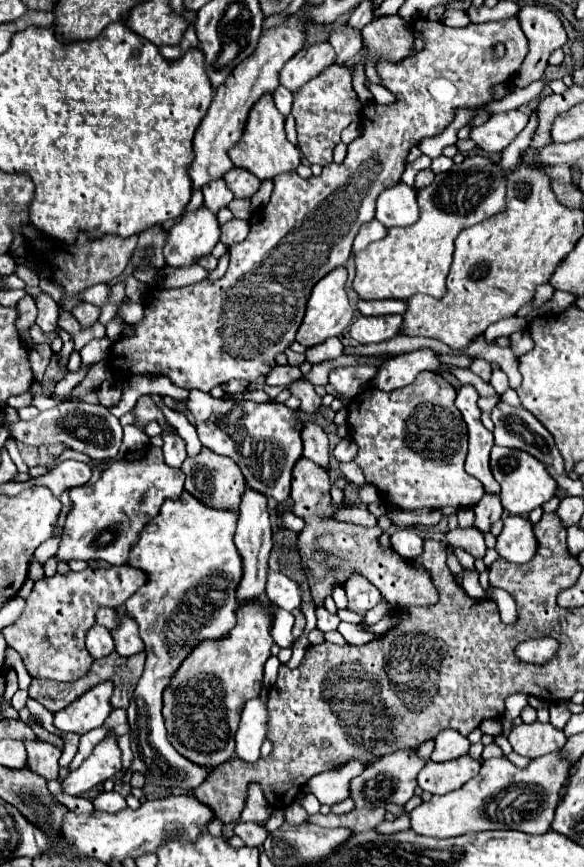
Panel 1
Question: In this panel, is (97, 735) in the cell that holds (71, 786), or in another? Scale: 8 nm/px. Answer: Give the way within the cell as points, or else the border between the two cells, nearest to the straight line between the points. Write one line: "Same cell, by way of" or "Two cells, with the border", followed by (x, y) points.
Two cells, with the border (70, 772), (79, 769), (82, 763), (92, 755), (94, 747), (102, 739), (107, 738)

